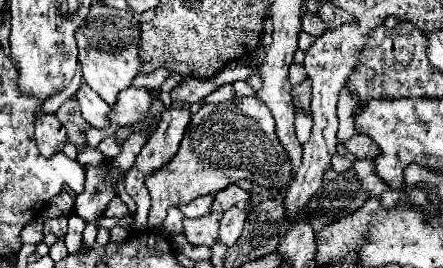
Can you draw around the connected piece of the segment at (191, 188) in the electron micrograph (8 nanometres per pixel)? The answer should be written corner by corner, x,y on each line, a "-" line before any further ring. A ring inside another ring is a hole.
256,97
206,103
198,113
192,115
178,153
144,181
152,197
148,225
162,225
168,207
178,207
196,197
218,193
240,179
266,187
286,187
292,183
290,163
286,163
286,155
282,155
282,145
278,143
274,131
274,117
270,115
270,109

